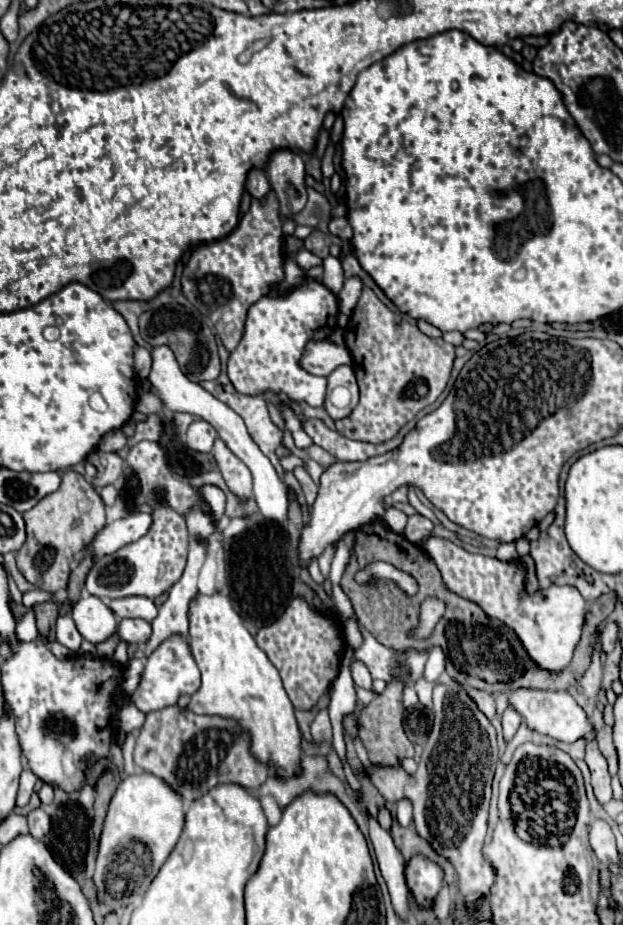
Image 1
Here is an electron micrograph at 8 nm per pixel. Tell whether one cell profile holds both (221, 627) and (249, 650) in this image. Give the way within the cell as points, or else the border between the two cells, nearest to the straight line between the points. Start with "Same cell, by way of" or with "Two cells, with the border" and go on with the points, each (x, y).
Same cell, by way of (236, 638)

